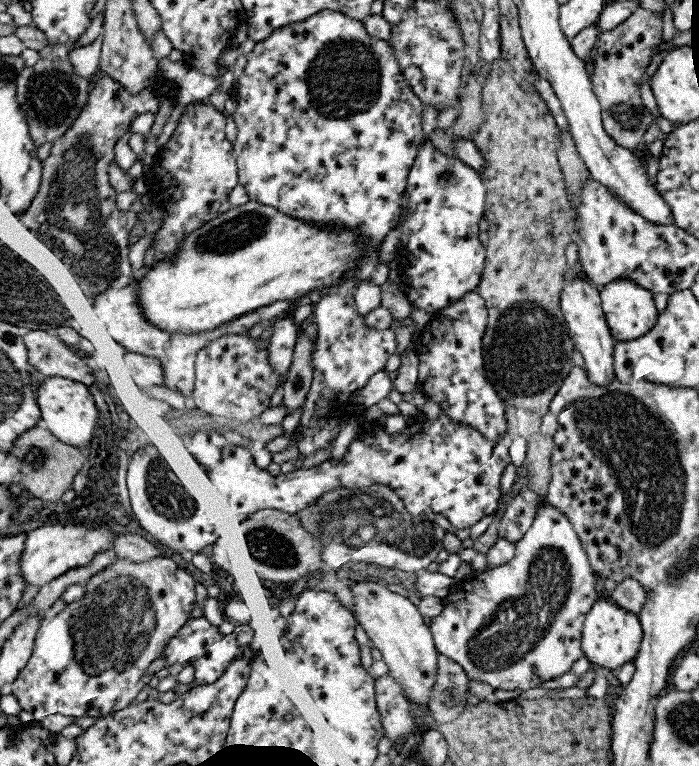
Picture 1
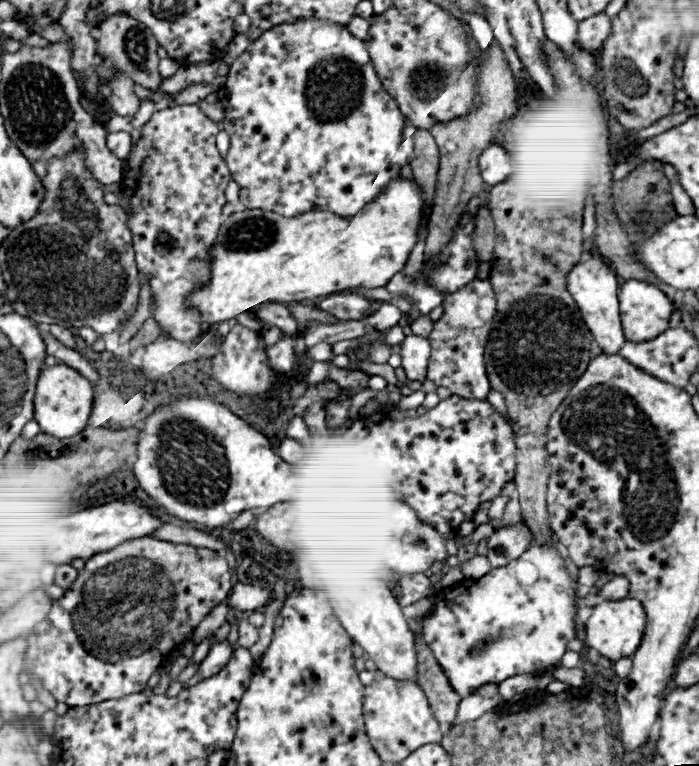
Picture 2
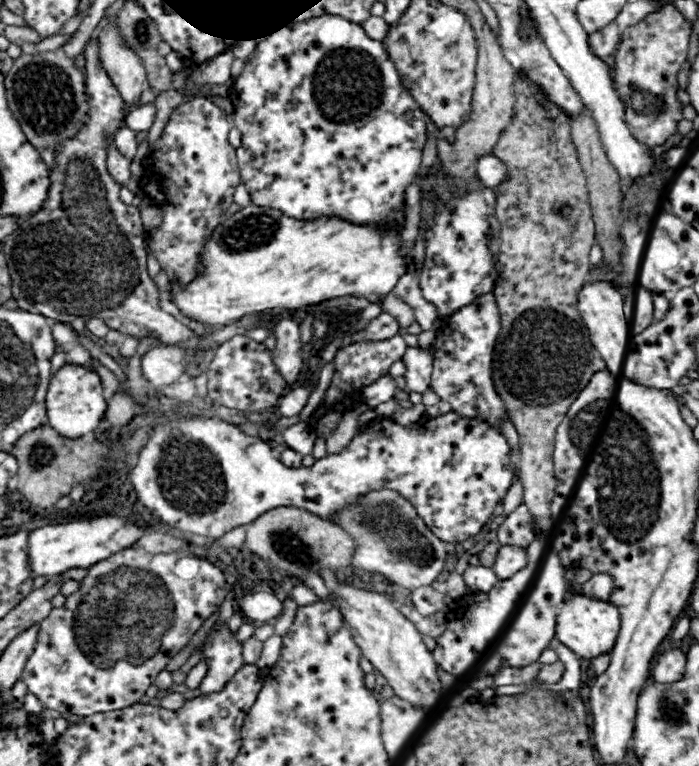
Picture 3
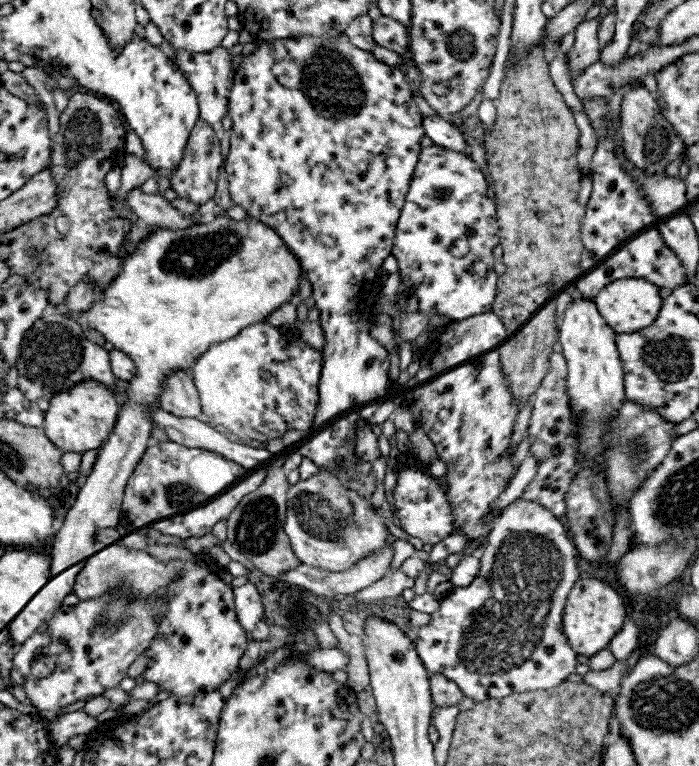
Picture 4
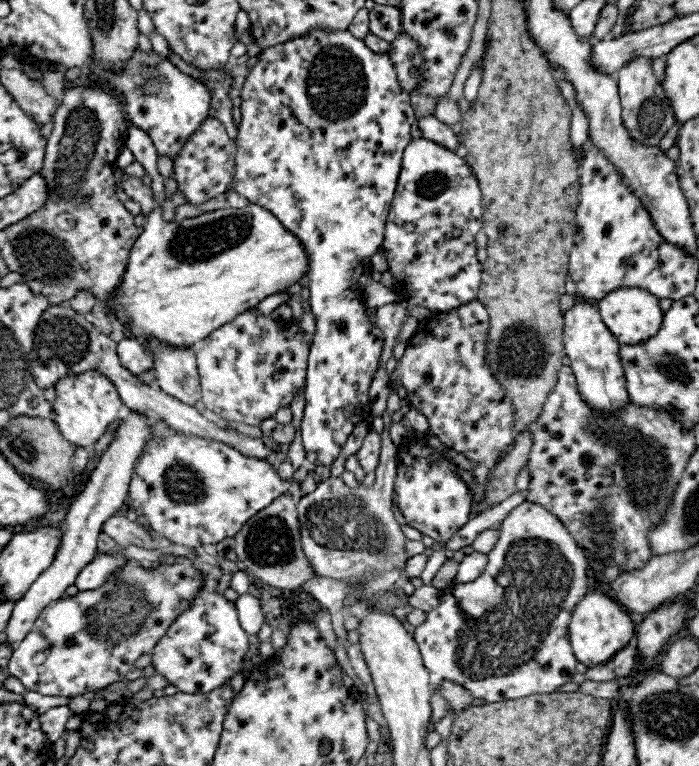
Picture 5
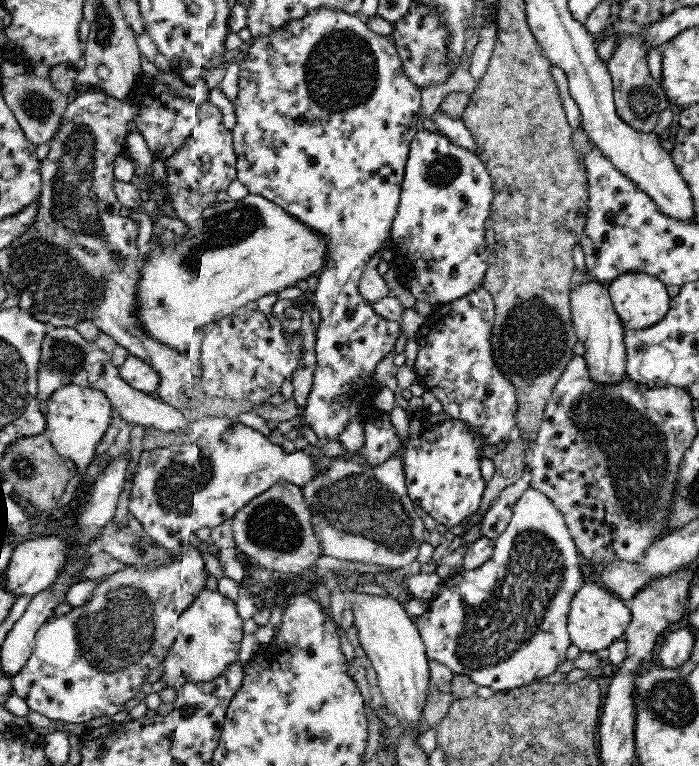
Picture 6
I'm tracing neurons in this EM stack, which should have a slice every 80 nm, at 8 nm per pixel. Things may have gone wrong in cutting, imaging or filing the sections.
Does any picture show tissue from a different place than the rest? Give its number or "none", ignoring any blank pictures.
none

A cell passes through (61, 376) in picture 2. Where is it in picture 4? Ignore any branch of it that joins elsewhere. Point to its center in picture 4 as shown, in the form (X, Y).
(78, 419)

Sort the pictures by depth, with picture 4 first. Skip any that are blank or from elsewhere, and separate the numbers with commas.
4, 5, 6, 1, 3, 2

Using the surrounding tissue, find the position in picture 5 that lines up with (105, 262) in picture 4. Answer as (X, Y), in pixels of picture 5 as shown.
(107, 255)

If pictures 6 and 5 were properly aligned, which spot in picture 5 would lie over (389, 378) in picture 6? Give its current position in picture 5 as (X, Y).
(378, 393)

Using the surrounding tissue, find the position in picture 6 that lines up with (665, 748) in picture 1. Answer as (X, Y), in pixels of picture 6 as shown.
(655, 729)

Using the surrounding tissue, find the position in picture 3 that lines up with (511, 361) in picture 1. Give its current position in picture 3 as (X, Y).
(525, 367)

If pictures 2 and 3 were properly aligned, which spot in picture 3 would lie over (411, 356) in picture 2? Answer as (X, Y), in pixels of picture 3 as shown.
(413, 366)

